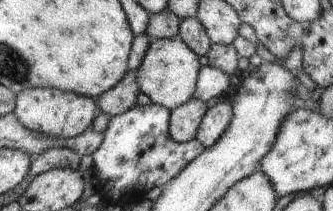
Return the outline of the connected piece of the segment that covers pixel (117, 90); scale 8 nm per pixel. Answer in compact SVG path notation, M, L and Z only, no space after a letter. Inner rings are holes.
M127 70L123 79L109 91L98 97L99 112L104 111L116 116L125 113L128 109L137 105L137 95L141 93L136 77L136 70Z

